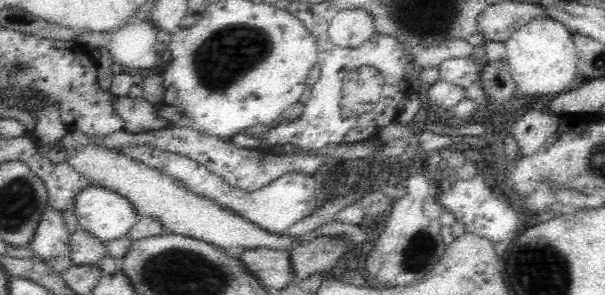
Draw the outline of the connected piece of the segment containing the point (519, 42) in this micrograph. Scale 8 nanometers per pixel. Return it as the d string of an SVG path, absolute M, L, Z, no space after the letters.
M548 16L525 23L504 41L511 77L522 94L528 94L529 99L533 95L556 95L579 82L578 51L572 37L565 25Z

